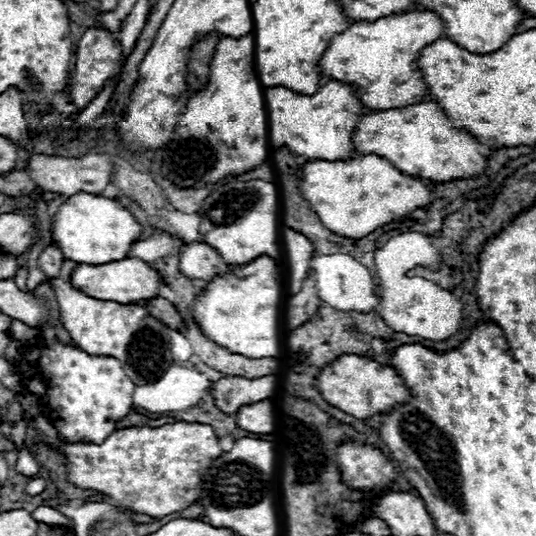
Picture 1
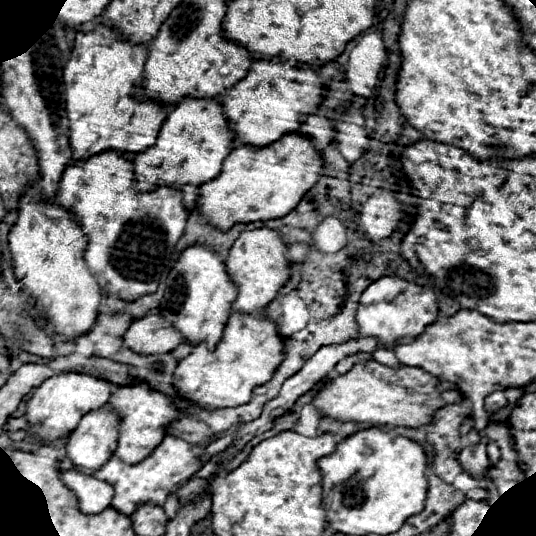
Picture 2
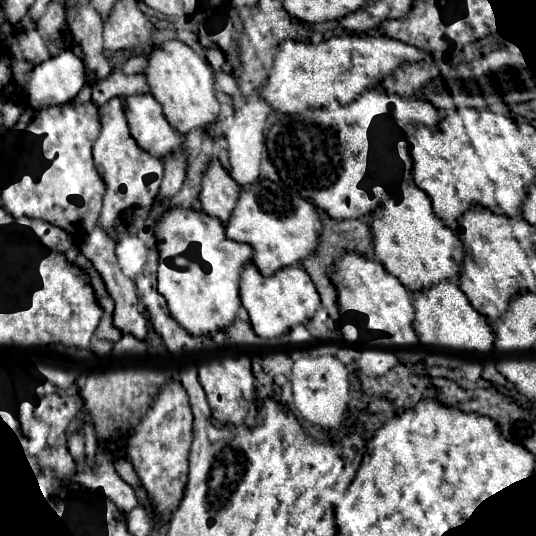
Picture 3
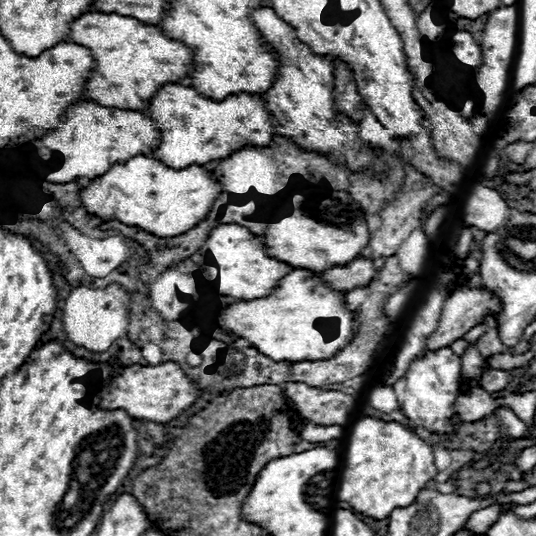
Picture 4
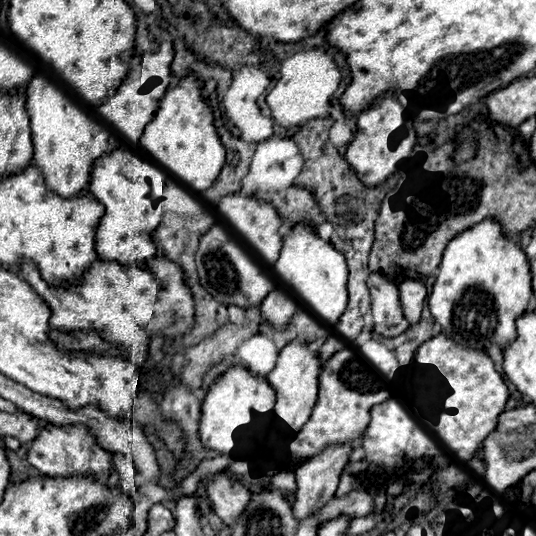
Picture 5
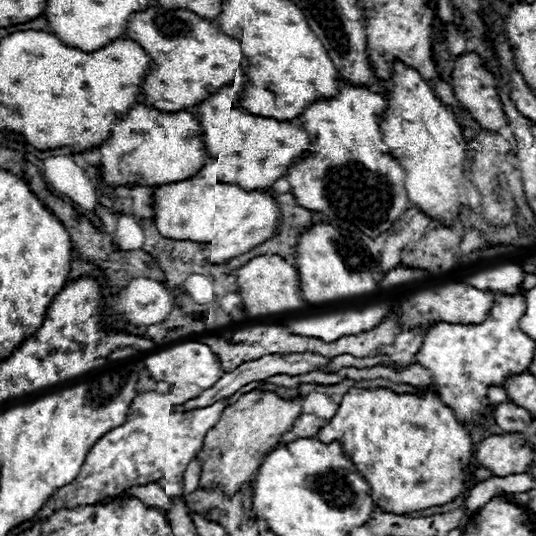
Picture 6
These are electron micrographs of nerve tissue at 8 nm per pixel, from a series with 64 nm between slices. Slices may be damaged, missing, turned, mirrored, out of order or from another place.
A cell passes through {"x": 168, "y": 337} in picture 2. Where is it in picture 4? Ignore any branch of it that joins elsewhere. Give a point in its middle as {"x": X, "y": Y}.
{"x": 360, "y": 272}

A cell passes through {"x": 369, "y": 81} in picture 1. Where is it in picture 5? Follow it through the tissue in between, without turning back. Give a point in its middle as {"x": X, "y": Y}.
{"x": 71, "y": 130}

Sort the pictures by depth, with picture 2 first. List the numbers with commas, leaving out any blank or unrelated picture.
2, 6, 3, 1, 5, 4

